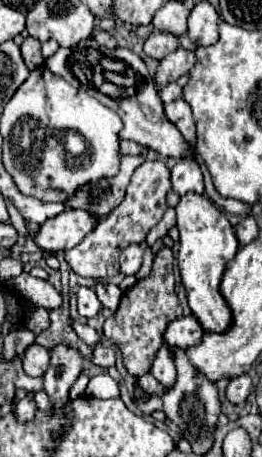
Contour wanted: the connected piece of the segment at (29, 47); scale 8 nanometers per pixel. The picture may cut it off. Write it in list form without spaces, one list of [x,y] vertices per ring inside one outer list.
[[[28,36],[28,38],[22,42],[20,48],[22,48],[22,58],[24,58],[24,62],[26,62],[26,66],[28,66],[30,70],[36,70],[36,68],[42,66],[44,58],[42,58],[42,54],[40,54],[40,40]]]

